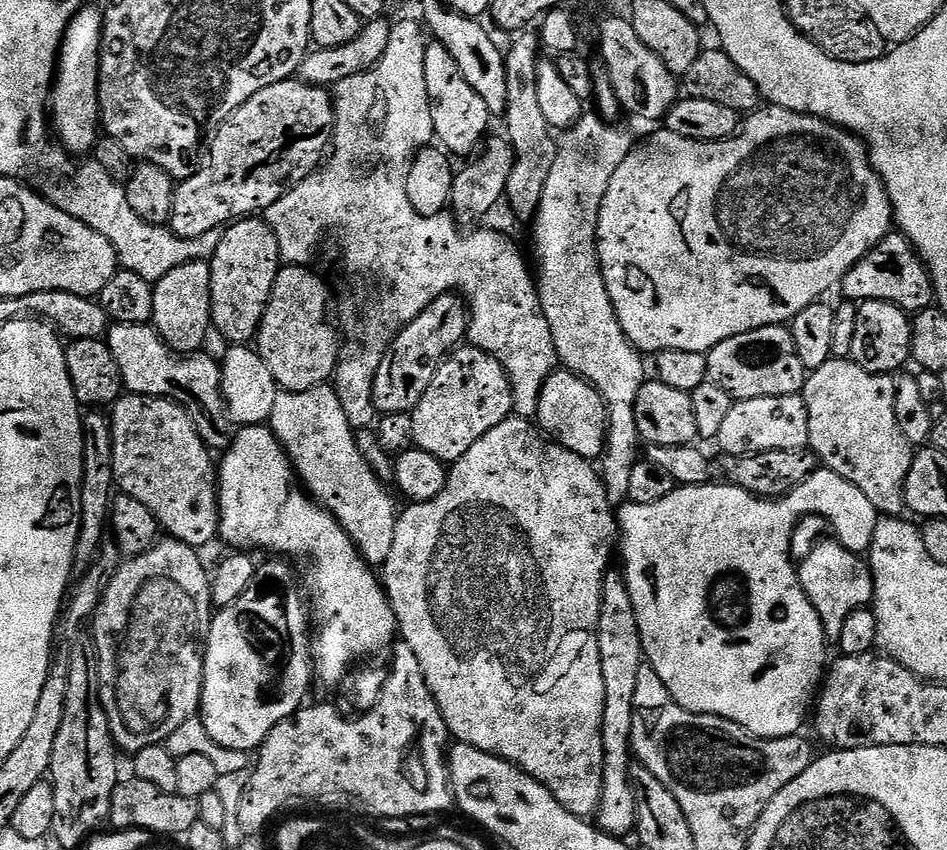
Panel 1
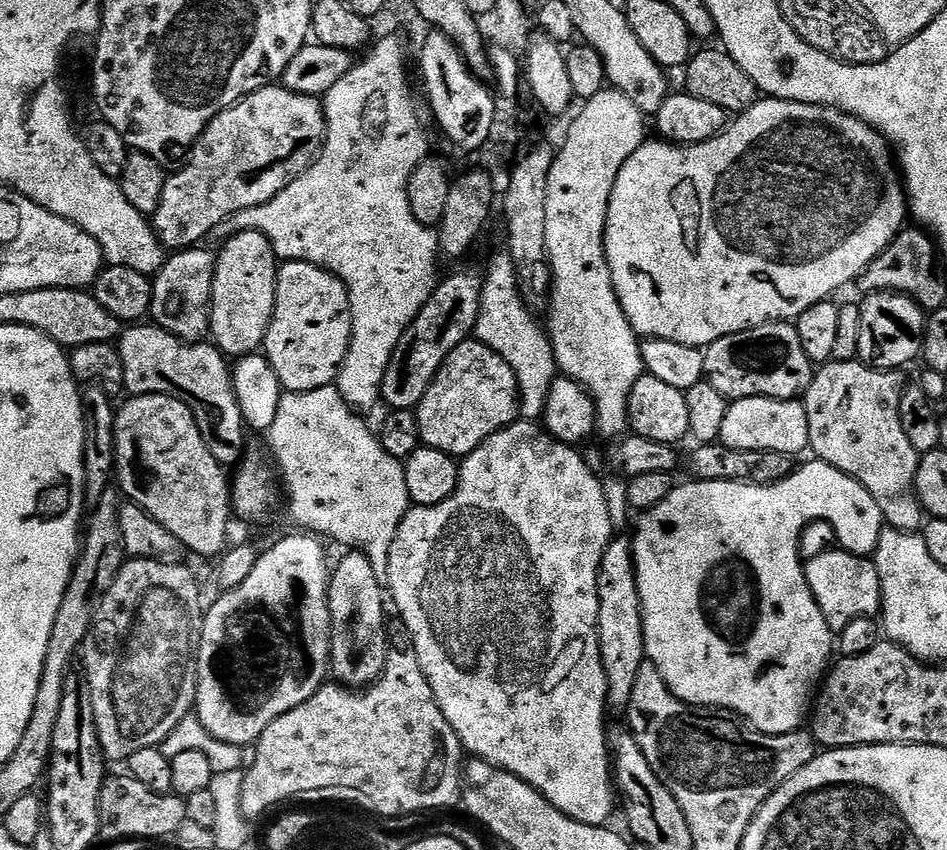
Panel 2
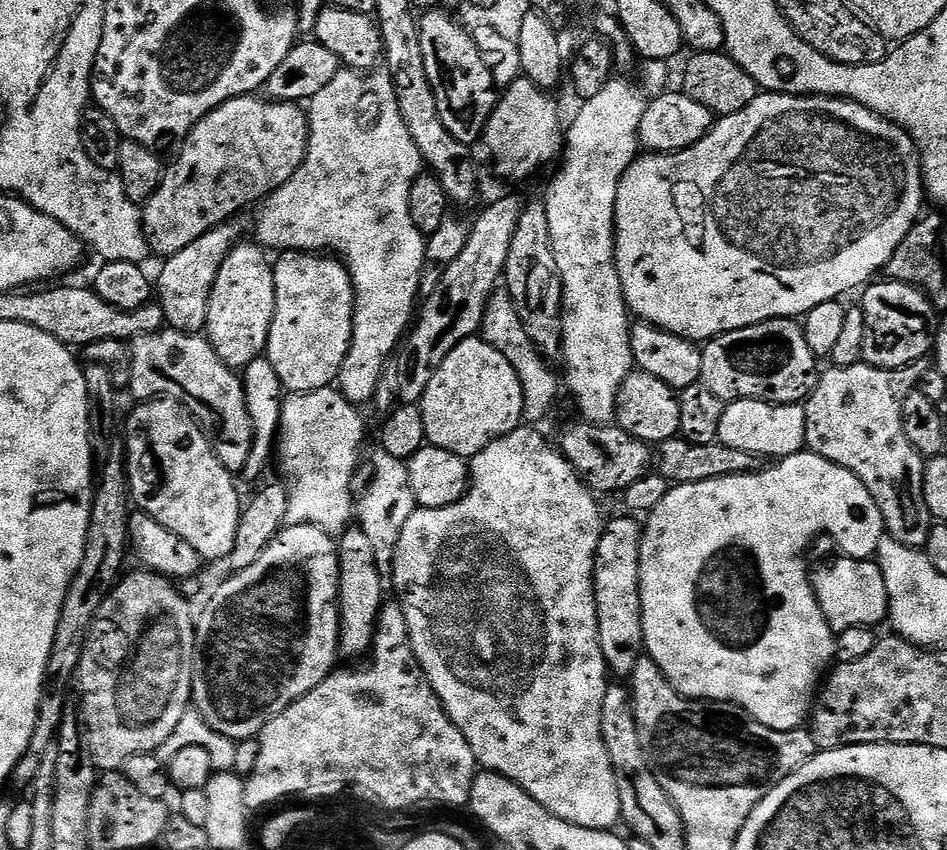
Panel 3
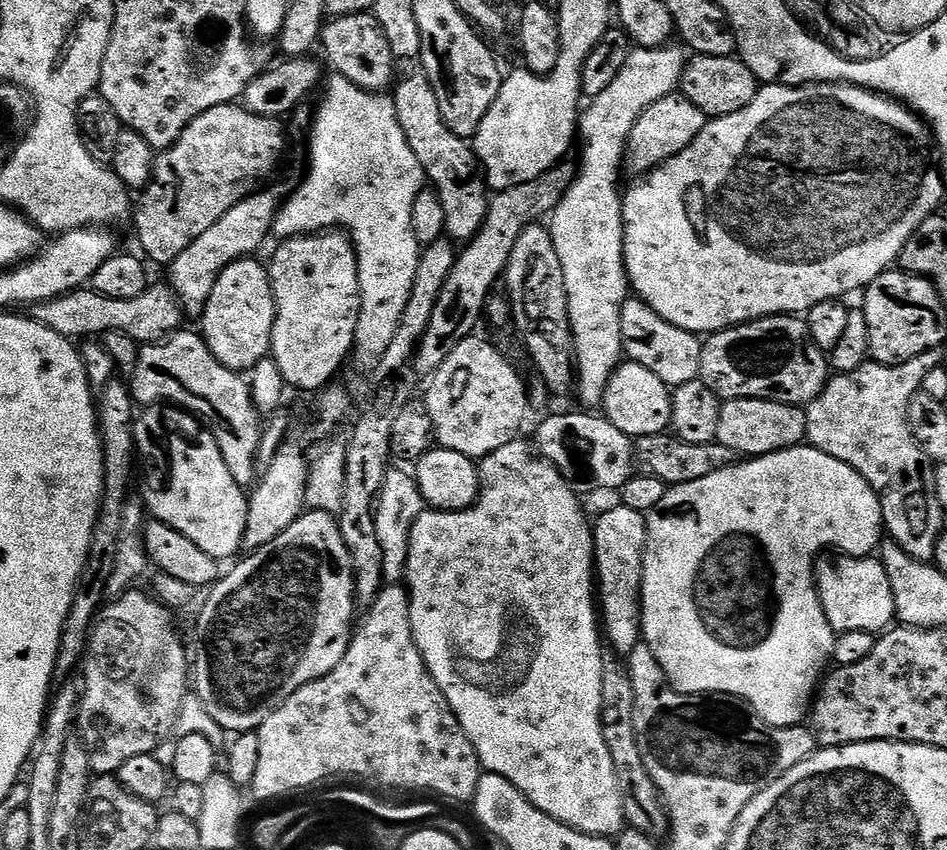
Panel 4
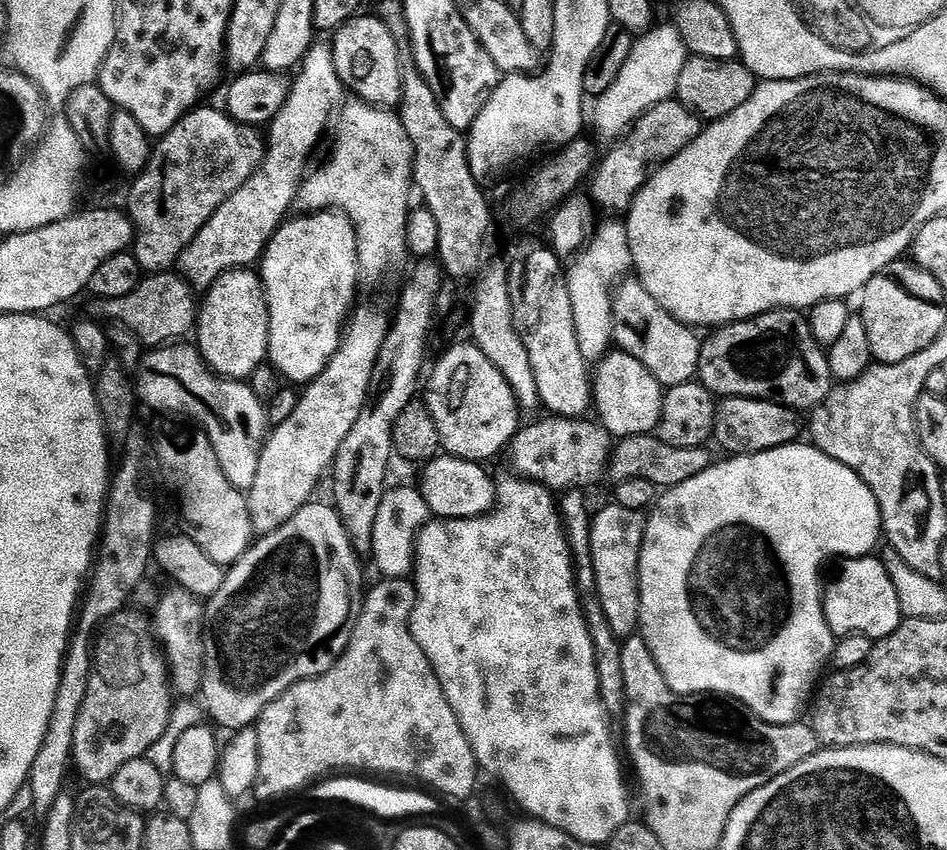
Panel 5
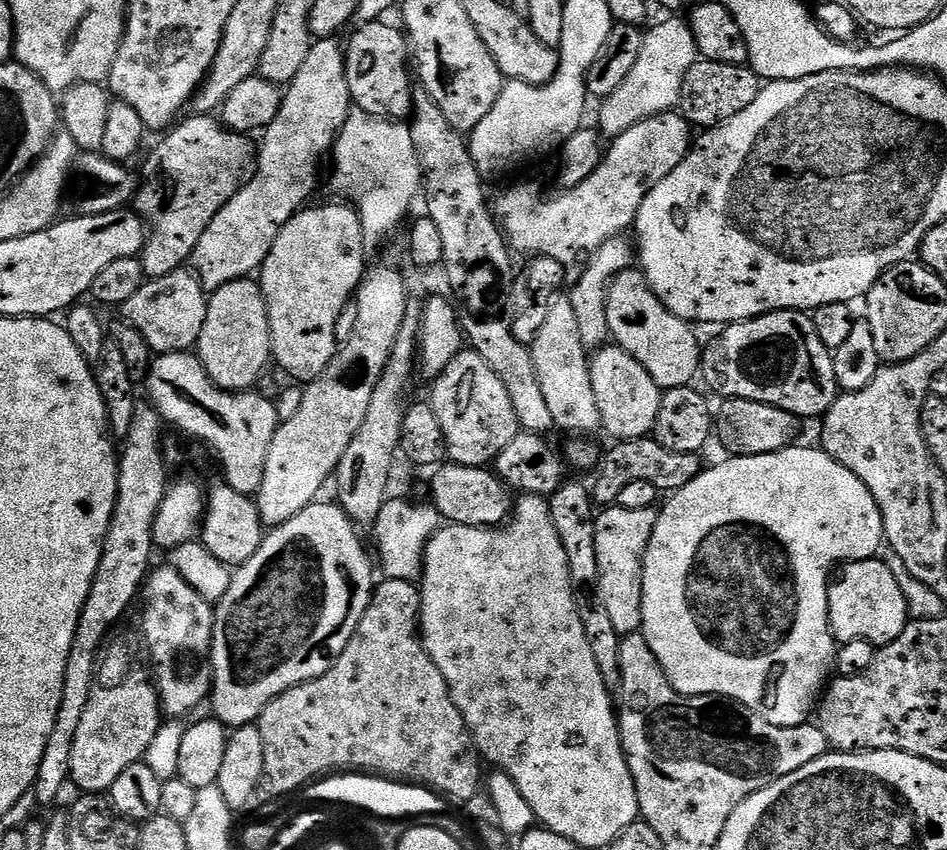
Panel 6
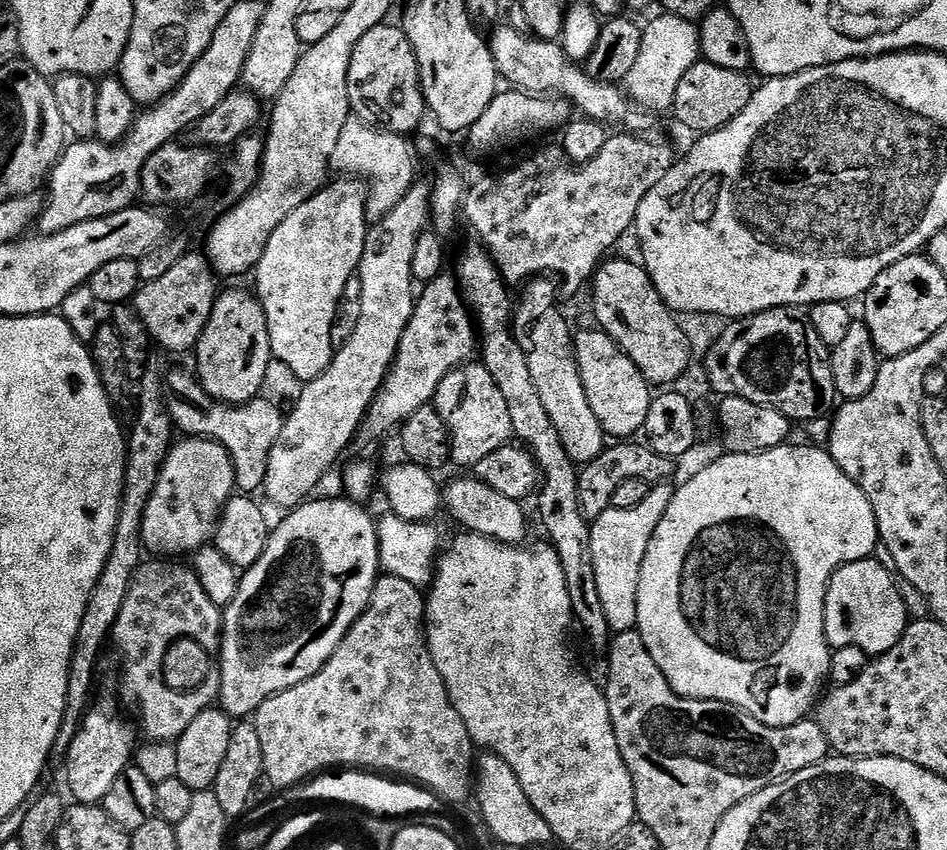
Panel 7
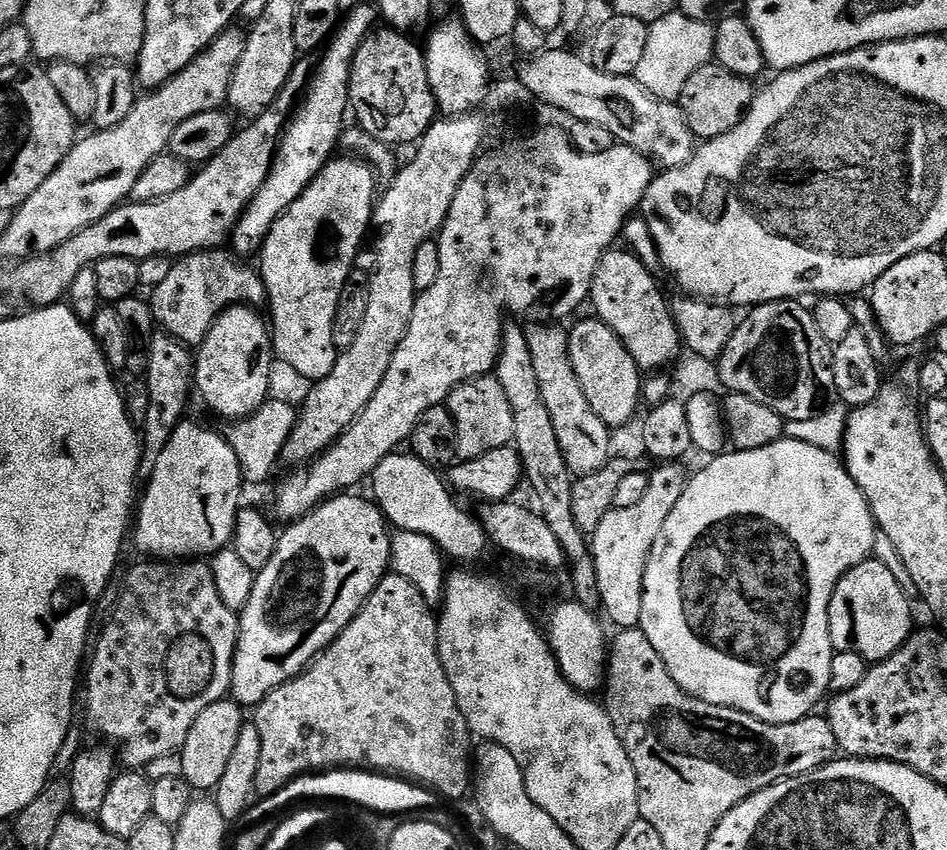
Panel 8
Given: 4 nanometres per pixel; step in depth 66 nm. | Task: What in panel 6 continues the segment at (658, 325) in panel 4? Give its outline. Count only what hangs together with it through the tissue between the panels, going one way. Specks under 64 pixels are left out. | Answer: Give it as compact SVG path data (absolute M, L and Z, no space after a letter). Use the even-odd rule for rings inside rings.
M631 267L613 278L606 298L606 322L615 347L626 350L626 354L644 367L646 374L650 374L662 390L687 388L695 381L692 379L700 376L702 340L700 344L697 329L689 321L666 310L644 279L643 271Z

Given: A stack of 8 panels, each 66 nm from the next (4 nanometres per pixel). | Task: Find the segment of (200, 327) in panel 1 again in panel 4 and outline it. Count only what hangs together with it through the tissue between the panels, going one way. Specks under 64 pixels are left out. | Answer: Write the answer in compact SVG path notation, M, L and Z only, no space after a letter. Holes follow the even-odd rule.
M257 190L247 196L238 206L226 210L202 238L194 238L178 258L174 258L172 264L167 265L166 277L172 292L178 298L180 309L190 321L199 321L204 315L204 307L210 298L210 290L214 290L214 282L222 274L226 266L230 266L235 260L243 260L256 254L256 251L264 244L264 239L272 236L272 223L276 221L276 211L280 209L282 196L276 192L264 192Z

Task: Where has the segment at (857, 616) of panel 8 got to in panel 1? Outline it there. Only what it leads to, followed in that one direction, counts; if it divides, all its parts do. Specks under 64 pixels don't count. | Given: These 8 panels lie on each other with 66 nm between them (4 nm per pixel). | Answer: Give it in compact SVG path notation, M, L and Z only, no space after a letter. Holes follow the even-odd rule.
M824 540L805 554L804 561L799 561L798 571L802 590L806 598L810 598L810 606L814 606L825 636L829 641L839 641L846 617L854 614L854 610L869 607L872 603L874 582L867 559L861 553L852 551L847 543Z

